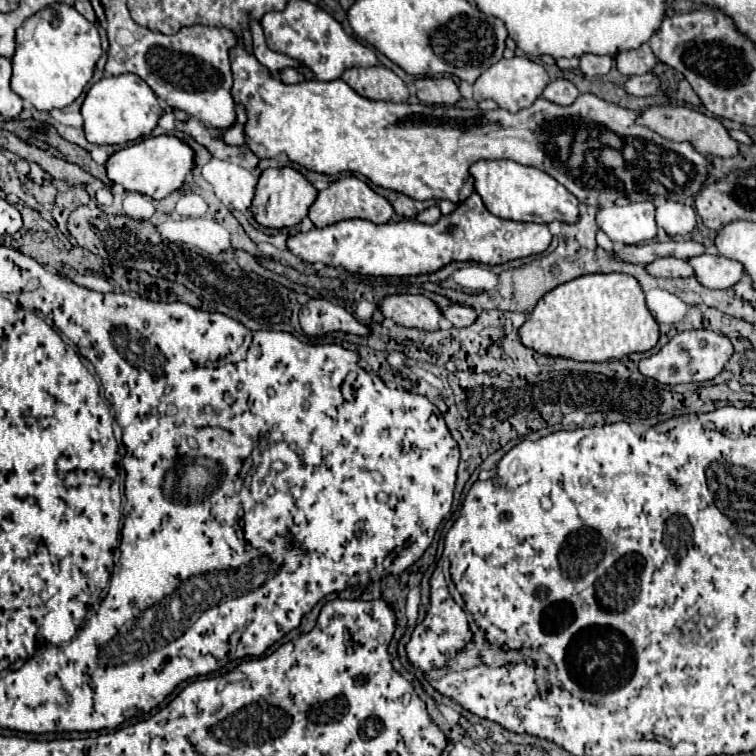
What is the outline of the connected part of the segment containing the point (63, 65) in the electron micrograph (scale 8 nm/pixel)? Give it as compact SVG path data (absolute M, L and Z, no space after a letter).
M54 3L28 17L16 31L16 53L12 57L14 73L10 87L38 111L64 109L72 105L92 81L100 57L102 47L96 25L86 21L74 7Z

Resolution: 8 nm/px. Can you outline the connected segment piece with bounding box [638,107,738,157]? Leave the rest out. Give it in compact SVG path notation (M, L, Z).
M648 107L638 117L640 125L650 127L658 135L670 141L690 141L700 153L716 155L716 157L734 157L738 155L738 141L730 137L730 131L714 117L708 117L700 111L692 111L686 107Z

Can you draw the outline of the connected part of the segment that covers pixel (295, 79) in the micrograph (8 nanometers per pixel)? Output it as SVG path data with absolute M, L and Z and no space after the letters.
M286 67L286 69L282 69L280 73L278 73L278 79L280 81L284 81L284 83L300 83L304 77L296 71L296 69L292 69L292 67Z

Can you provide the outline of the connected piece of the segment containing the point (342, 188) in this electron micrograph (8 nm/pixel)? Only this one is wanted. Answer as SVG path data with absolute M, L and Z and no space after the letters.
M348 175L348 177L342 177L334 183L330 183L328 189L320 191L316 201L312 203L310 207L310 213L308 217L312 219L312 223L316 227L328 227L332 223L338 223L338 221L346 221L346 219L368 219L372 223L388 223L390 217L394 215L394 209L392 205L380 197L378 193L374 193L364 181L360 181L358 177L354 175Z

